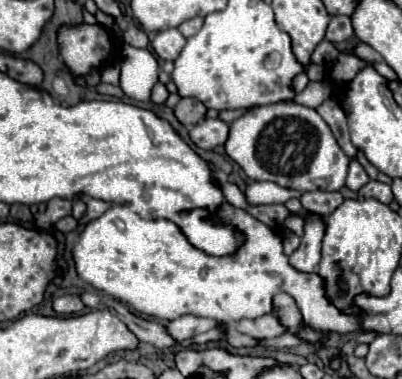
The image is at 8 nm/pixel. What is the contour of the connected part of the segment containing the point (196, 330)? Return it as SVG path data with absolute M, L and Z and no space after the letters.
M180 316L172 322L168 322L166 330L176 342L184 342L188 338L194 338L196 334L202 334L206 330L216 328L216 320L210 318L200 318L200 316Z

